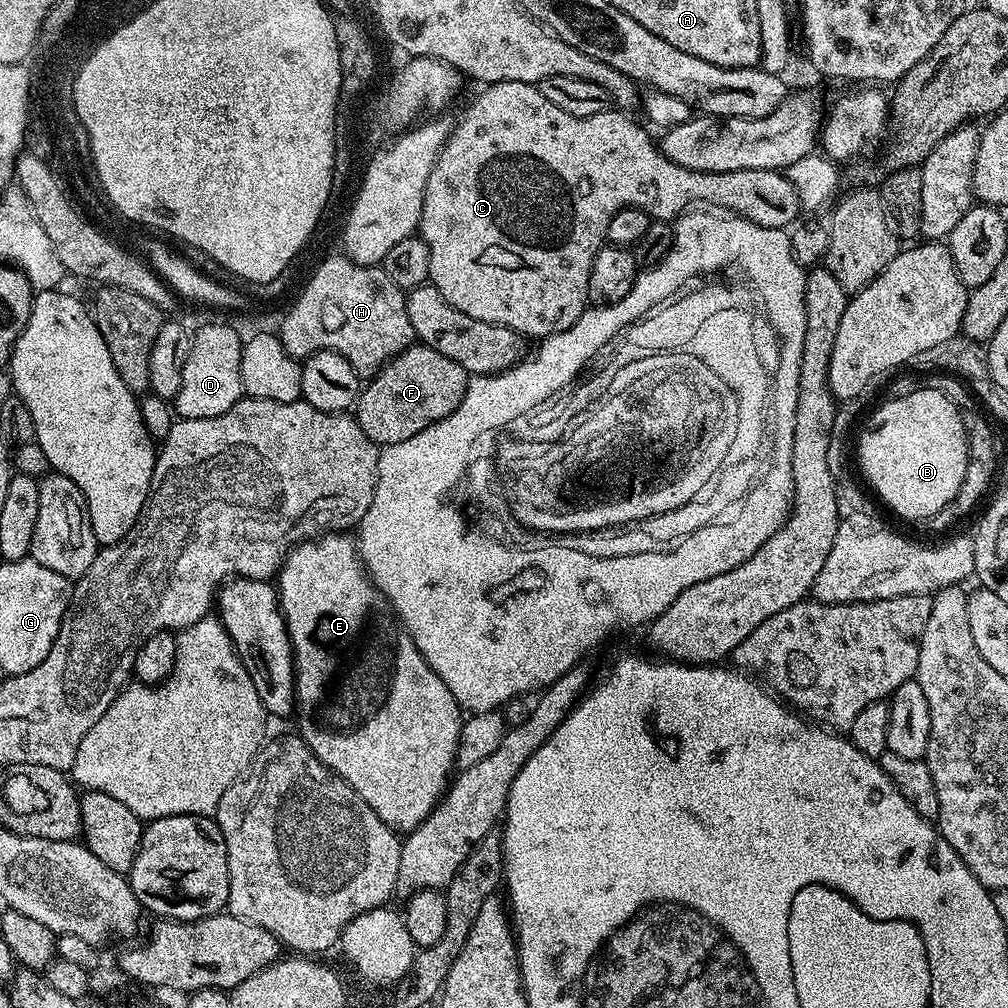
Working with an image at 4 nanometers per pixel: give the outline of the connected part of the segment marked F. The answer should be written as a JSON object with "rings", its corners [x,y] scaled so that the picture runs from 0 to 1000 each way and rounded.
{"rings":[[[411,339],[364,378],[351,402],[353,418],[373,440],[403,438],[415,427],[450,411],[462,391],[465,376],[466,370],[450,355]]]}

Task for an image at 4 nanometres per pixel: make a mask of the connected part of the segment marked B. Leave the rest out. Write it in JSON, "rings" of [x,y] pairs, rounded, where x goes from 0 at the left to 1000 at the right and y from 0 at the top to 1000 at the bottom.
{"rings":[[[910,383],[898,393],[879,398],[853,429],[853,464],[865,479],[866,486],[873,491],[874,498],[897,516],[919,518],[938,504],[946,490],[950,490],[954,474],[958,474],[959,461],[960,436],[954,411],[946,399],[931,387]]]}

